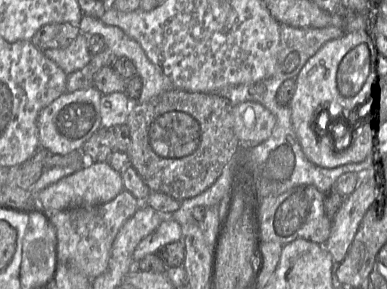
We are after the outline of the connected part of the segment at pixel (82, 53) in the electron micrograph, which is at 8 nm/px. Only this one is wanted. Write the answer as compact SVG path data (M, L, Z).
M80 33L66 48L48 49L44 55L56 63L67 75L85 69L91 60L88 36Z

